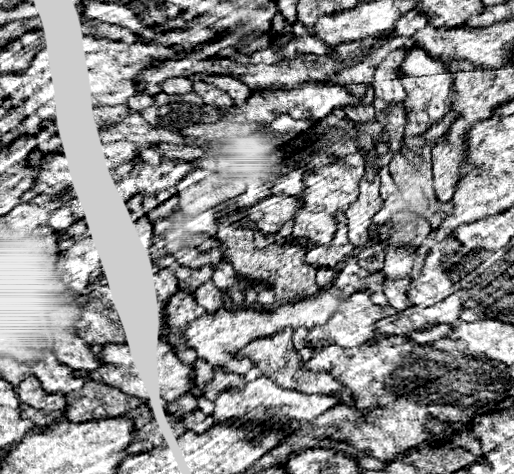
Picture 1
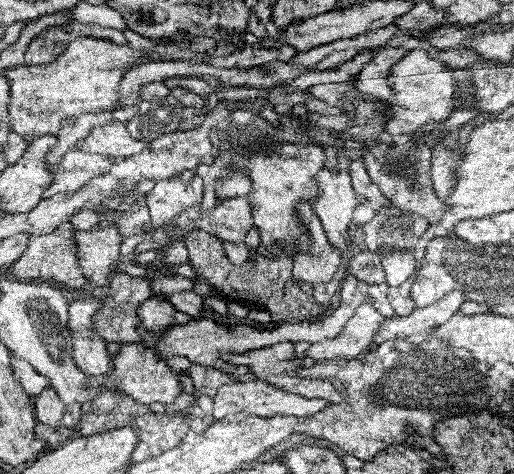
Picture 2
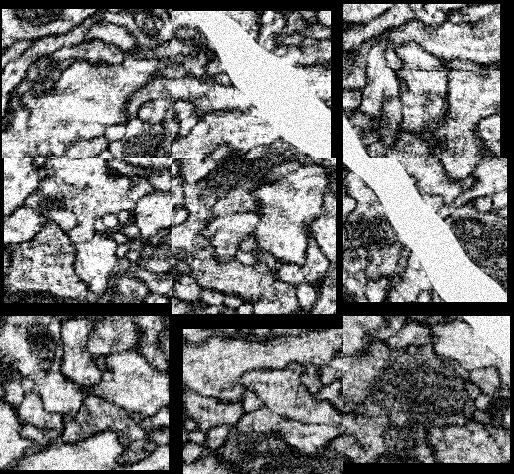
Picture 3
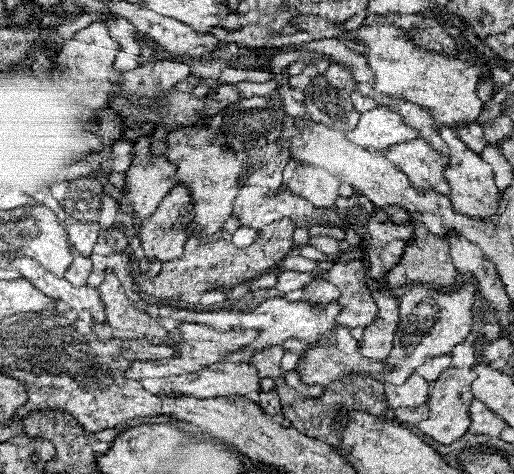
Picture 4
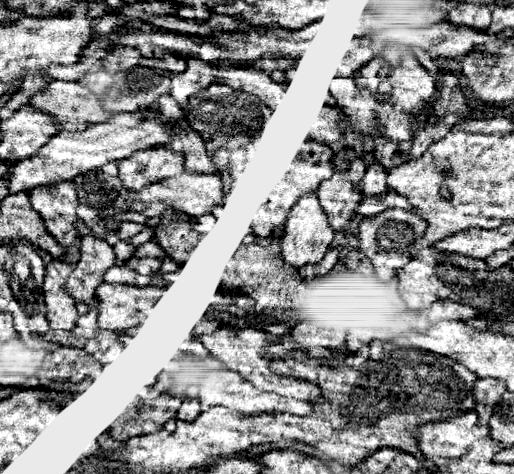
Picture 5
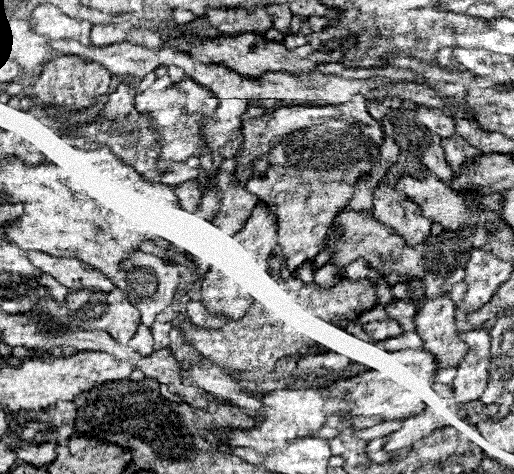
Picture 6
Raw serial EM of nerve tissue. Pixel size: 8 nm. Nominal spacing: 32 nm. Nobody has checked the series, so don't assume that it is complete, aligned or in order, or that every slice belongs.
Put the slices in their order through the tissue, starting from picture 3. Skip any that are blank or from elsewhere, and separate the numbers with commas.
3, 1, 2, 4, 5, 6

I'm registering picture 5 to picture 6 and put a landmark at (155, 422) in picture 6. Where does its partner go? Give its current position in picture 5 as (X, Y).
(377, 394)

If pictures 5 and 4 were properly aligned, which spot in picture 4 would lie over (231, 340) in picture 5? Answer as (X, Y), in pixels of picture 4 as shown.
(227, 334)

